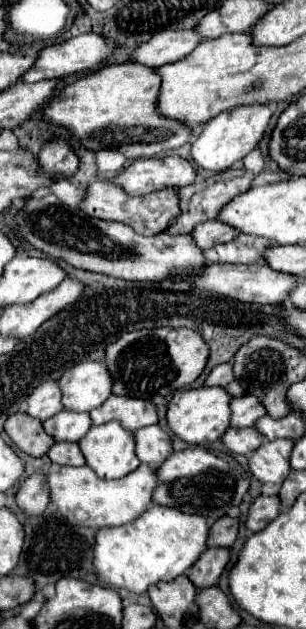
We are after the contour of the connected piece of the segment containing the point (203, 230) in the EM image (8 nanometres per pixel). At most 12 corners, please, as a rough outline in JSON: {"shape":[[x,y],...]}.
{"shape":[[215,221],[197,225],[189,235],[199,249],[231,241],[237,233]]}

